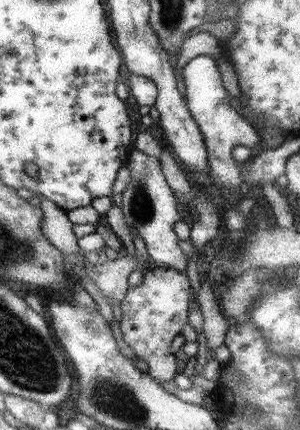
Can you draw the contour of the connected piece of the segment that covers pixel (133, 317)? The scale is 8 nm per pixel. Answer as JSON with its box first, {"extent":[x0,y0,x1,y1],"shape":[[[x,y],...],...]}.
{"extent":[119,269,190,384],"shape":[[[174,269],[143,270],[142,279],[137,286],[128,286],[119,308],[122,319],[119,328],[124,342],[138,359],[144,360],[148,366],[148,375],[158,384],[173,380],[176,375],[176,361],[170,352],[170,344],[182,325],[188,319],[188,294],[190,287],[184,272]]]}

